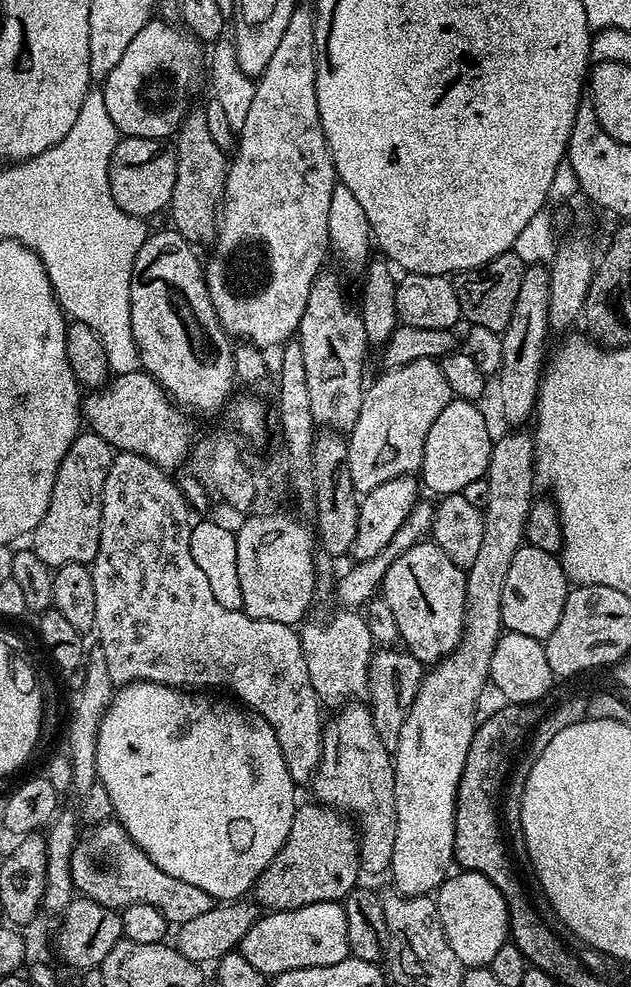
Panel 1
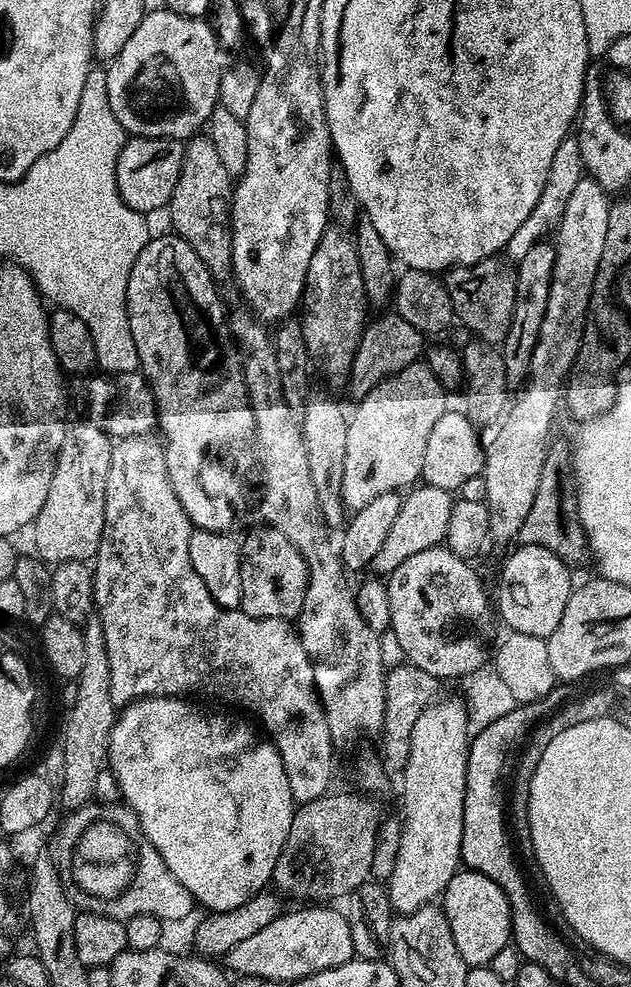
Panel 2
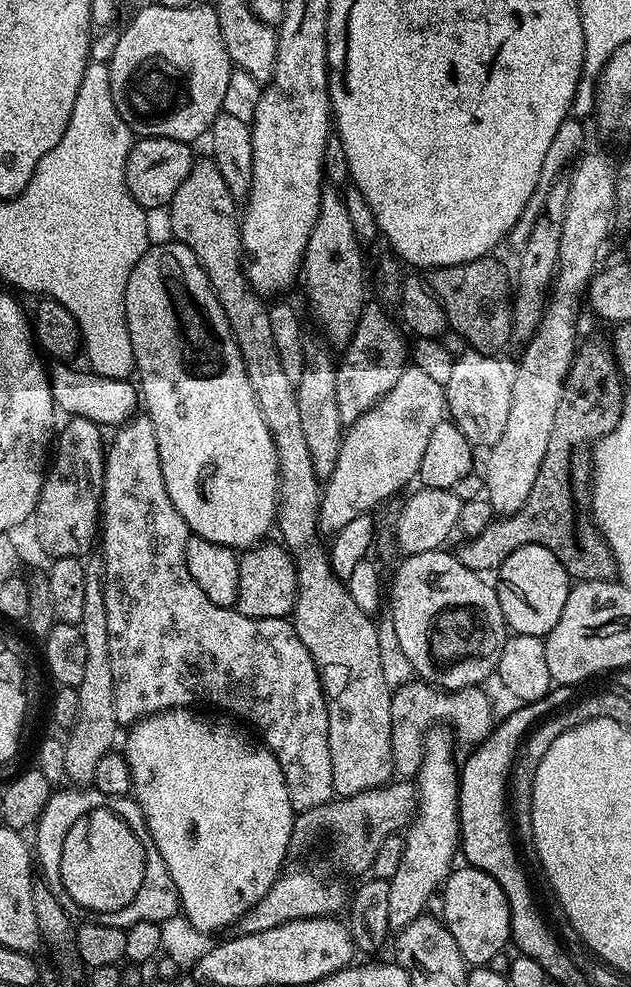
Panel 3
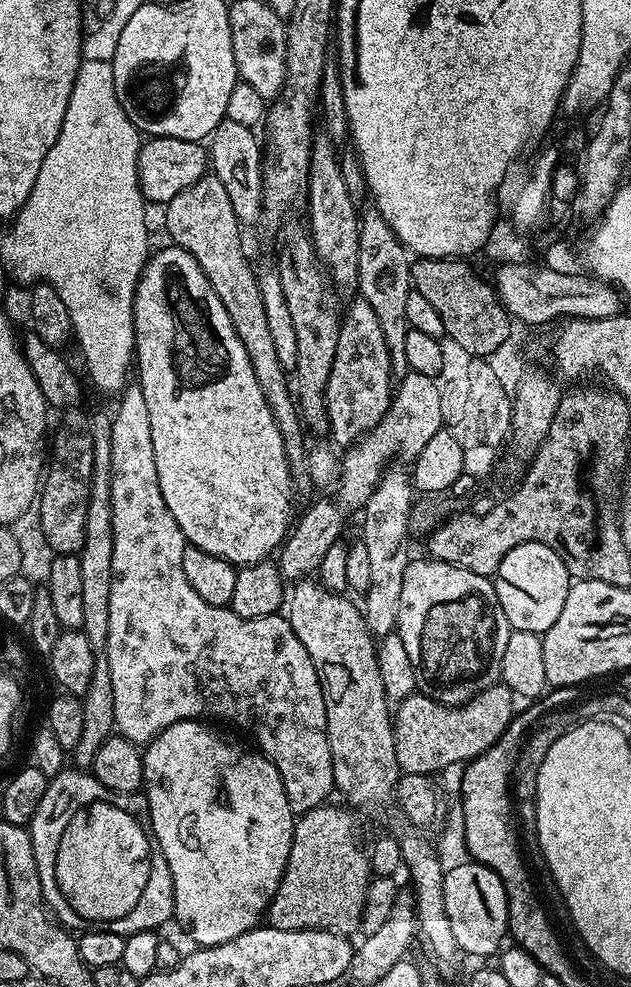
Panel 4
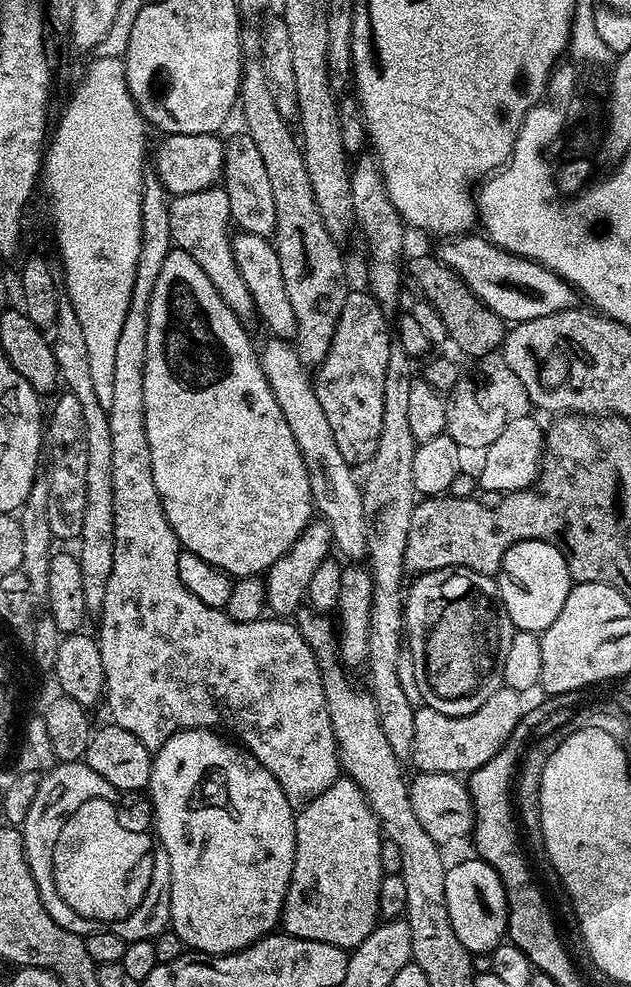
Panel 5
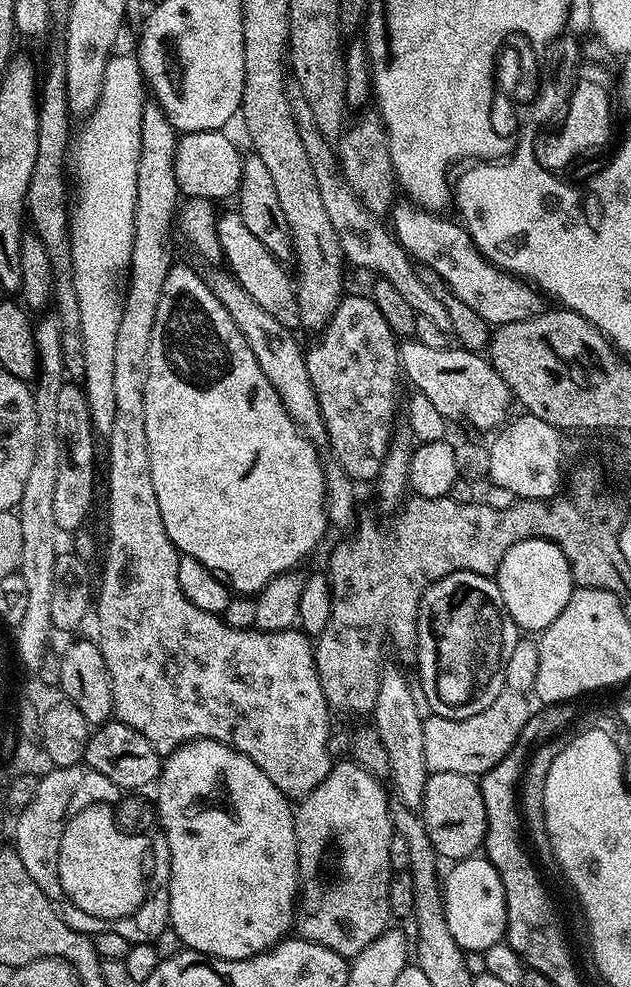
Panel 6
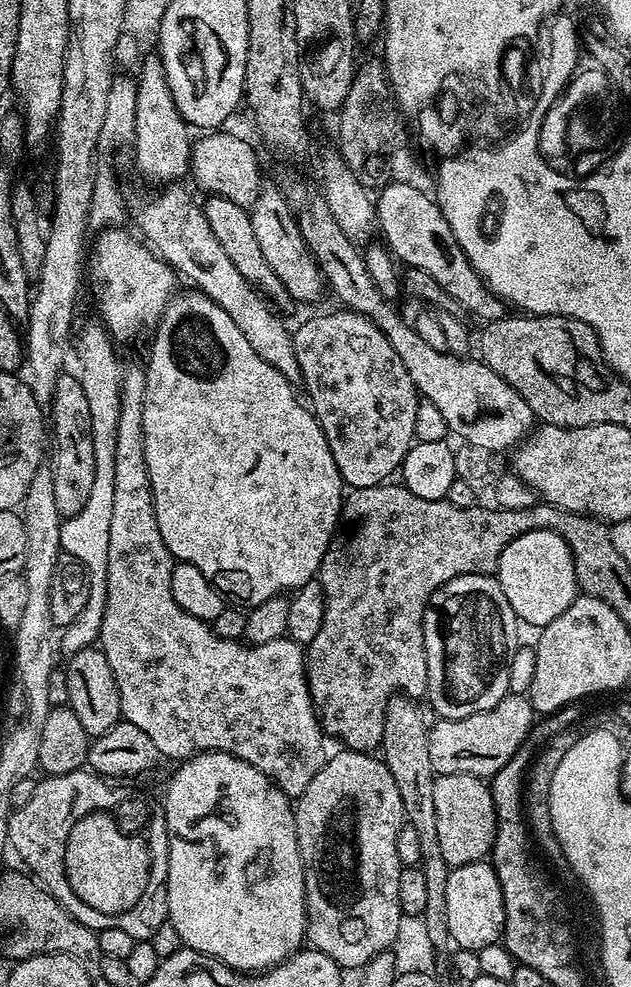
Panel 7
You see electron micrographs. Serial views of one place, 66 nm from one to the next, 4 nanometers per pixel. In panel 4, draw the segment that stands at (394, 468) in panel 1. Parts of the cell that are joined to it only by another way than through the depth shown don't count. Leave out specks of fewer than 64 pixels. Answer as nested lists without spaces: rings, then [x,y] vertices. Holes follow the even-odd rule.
[[[409,372],[403,380],[395,387],[391,404],[388,405],[388,413],[378,422],[378,426],[374,426],[367,434],[356,441],[351,448],[343,453],[340,461],[340,479],[335,485],[336,504],[332,500],[316,500],[308,508],[308,513],[304,517],[295,521],[294,527],[289,531],[285,541],[278,549],[278,567],[281,577],[285,581],[295,582],[311,577],[316,571],[316,567],[322,562],[322,557],[326,555],[326,550],[330,550],[330,546],[341,543],[344,532],[344,508],[363,509],[364,504],[370,498],[376,488],[376,484],[380,480],[380,476],[384,470],[389,467],[391,458],[395,452],[401,452],[408,458],[415,456],[422,450],[422,446],[426,446],[426,442],[430,442],[430,438],[434,438],[434,434],[438,434],[442,430],[443,418],[441,411],[440,399],[441,385],[437,383],[433,377],[426,374],[418,374],[417,372]]]

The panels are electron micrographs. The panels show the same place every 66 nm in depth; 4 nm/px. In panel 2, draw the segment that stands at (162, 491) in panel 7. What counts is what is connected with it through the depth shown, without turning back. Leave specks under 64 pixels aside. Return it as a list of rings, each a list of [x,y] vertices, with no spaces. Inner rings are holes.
[[[167,235],[149,239],[134,262],[134,270],[130,270],[126,290],[130,334],[138,350],[139,371],[147,378],[156,400],[158,432],[164,435],[162,443],[170,486],[174,486],[182,510],[186,510],[196,528],[228,532],[236,516],[232,504],[238,503],[244,492],[244,479],[248,476],[248,456],[244,452],[251,448],[253,451],[256,423],[248,405],[240,355],[228,330],[226,307],[216,293],[217,281],[183,238]]]

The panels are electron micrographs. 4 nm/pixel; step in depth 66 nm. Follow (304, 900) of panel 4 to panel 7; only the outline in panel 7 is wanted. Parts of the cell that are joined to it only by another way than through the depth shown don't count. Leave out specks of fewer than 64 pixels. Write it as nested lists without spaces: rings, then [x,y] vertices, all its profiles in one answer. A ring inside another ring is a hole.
[[[340,750],[337,756],[329,755],[325,759],[322,770],[318,770],[318,774],[314,774],[310,786],[306,786],[306,790],[302,790],[302,794],[295,797],[294,811],[296,813],[296,833],[298,834],[300,857],[306,866],[304,870],[304,894],[308,906],[307,943],[322,954],[334,958],[334,962],[342,970],[348,970],[348,968],[363,969],[364,965],[372,961],[375,956],[389,951],[398,938],[399,922],[402,915],[398,902],[398,880],[402,867],[398,858],[398,834],[405,828],[406,819],[401,795],[398,794],[397,783],[394,782],[393,775],[390,774],[390,770],[379,755]]]

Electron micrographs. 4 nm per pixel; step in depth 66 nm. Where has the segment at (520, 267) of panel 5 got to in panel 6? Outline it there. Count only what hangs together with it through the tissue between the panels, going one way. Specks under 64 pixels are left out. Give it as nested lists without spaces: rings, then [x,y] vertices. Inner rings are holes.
[[[411,202],[393,203],[390,209],[390,231],[417,265],[434,270],[444,280],[444,287],[470,310],[475,310],[490,326],[522,322],[545,311],[546,300],[527,280],[495,268],[476,249],[463,223],[446,220],[442,214],[429,212]]]

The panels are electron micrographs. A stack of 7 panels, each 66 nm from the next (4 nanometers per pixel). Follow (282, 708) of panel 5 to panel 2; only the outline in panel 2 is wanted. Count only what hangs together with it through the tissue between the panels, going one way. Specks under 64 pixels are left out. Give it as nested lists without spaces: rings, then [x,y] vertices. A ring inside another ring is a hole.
[[[151,435],[131,436],[128,440],[116,440],[110,454],[110,470],[106,470],[106,494],[104,495],[104,529],[102,542],[94,557],[94,594],[96,595],[95,615],[102,622],[102,634],[106,638],[106,658],[110,658],[110,698],[117,710],[123,710],[136,700],[145,700],[147,696],[174,696],[177,698],[196,698],[192,696],[217,696],[228,704],[237,704],[248,712],[253,712],[260,719],[259,727],[266,733],[267,739],[278,750],[282,766],[286,770],[286,782],[290,782],[290,794],[297,805],[314,802],[314,798],[329,795],[332,784],[332,751],[334,745],[330,726],[326,722],[324,707],[320,695],[316,693],[314,670],[310,658],[300,641],[300,633],[289,621],[278,618],[254,618],[235,608],[223,608],[210,598],[206,582],[198,578],[198,570],[190,562],[190,534],[194,531],[192,519],[182,510],[174,486],[170,486],[170,474],[166,470],[164,445],[152,441]]]

